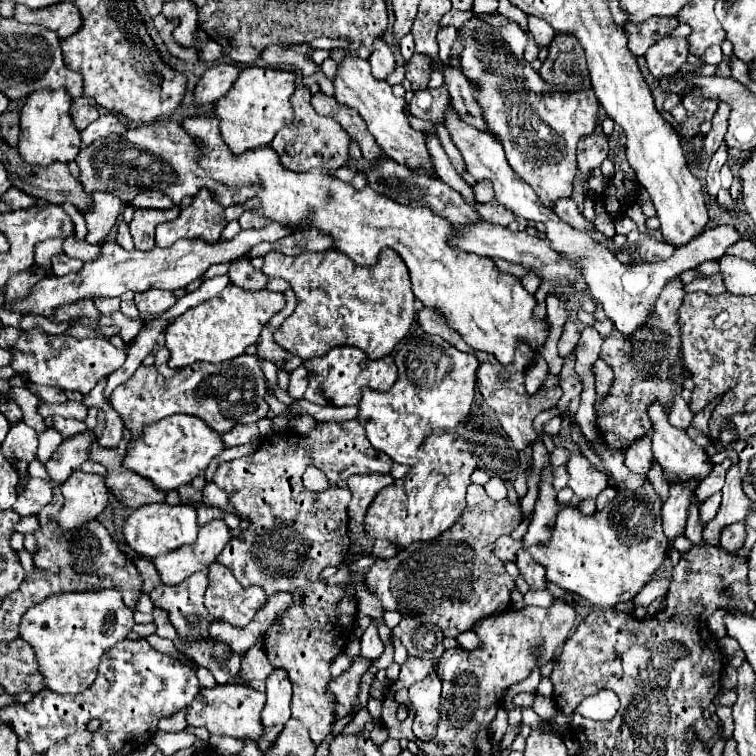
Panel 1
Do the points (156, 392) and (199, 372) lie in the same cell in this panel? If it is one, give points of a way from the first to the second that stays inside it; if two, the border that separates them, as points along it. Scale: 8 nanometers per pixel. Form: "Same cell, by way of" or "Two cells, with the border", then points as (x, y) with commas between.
Same cell, by way of (185, 385)

